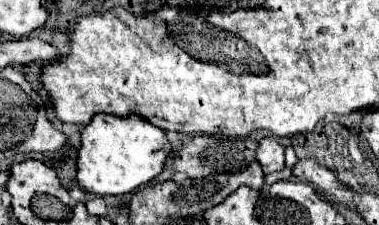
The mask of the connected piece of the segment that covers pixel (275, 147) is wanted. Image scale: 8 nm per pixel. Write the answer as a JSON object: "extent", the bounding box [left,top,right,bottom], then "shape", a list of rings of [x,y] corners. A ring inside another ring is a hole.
{"extent":[255,138,285,174],"shape":[[[263,138],[257,146],[257,152],[255,152],[255,158],[257,162],[261,164],[263,172],[269,174],[269,172],[277,172],[277,170],[283,170],[285,168],[285,156],[283,156],[283,146],[279,142],[275,142],[273,138]]]}

